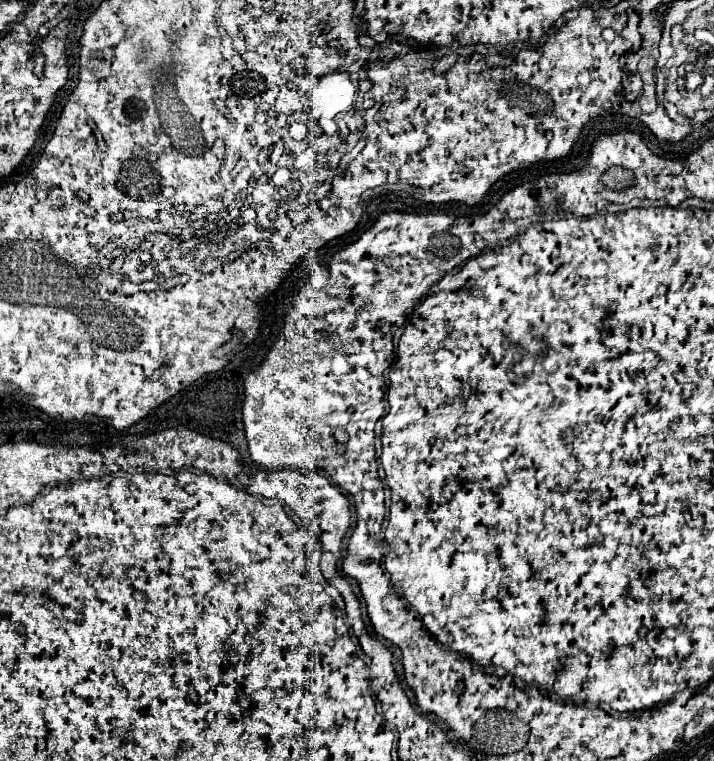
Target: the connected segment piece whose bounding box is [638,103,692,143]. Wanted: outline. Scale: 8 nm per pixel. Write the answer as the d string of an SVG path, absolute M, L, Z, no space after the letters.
M658 103L656 111L652 113L640 113L640 119L644 115L644 123L650 127L650 131L660 139L660 141L670 141L670 143L676 143L680 141L682 137L686 137L690 131L692 131L692 125L690 123L676 123L668 117L666 109L662 103Z

